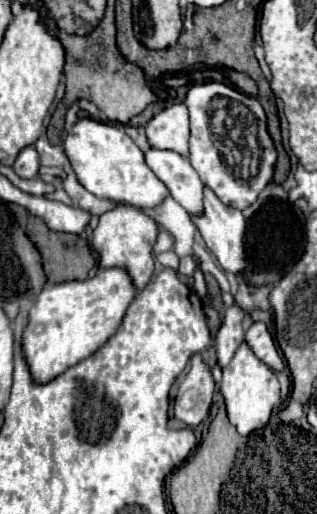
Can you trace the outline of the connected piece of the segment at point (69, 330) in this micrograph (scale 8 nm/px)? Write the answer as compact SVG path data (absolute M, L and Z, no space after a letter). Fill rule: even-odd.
M101 269L97 271L95 277L85 281L45 285L29 309L29 323L23 329L23 337L21 337L21 353L25 357L33 381L49 383L69 367L93 355L115 333L115 327L119 327L123 319L123 311L127 311L133 299L135 299L135 287L131 287L131 279L127 279L127 271L119 271L119 269Z

